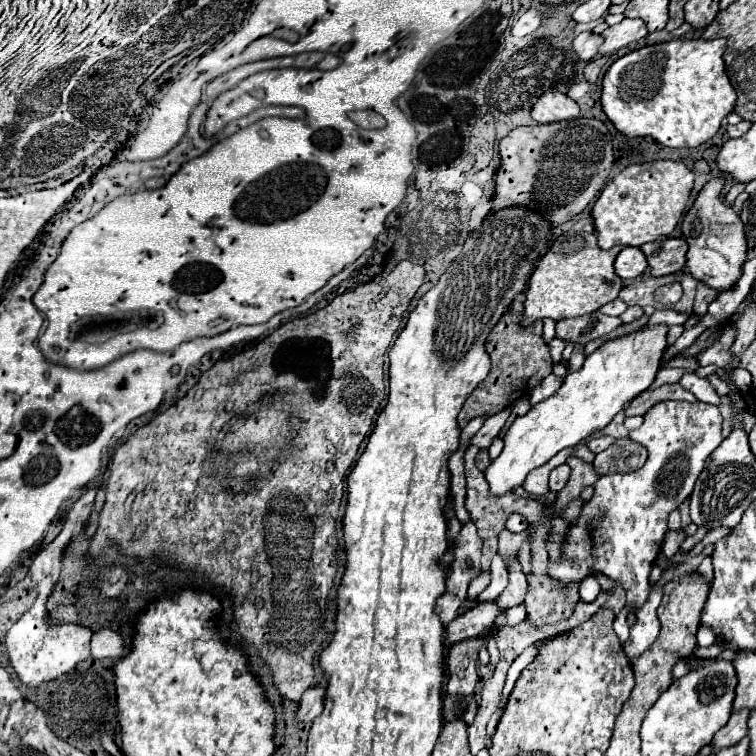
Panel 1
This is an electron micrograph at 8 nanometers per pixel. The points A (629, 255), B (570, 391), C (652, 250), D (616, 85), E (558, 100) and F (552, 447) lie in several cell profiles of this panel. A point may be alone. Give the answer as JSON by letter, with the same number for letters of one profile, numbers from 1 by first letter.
{"A":1,"B":2,"C":3,"D":4,"E":5,"F":2}

